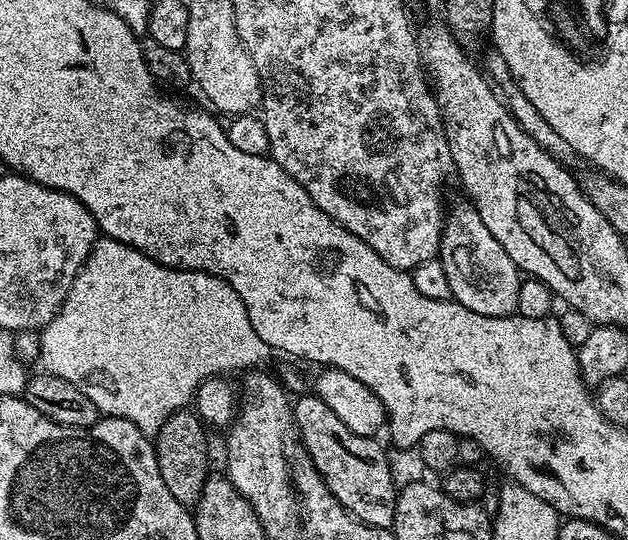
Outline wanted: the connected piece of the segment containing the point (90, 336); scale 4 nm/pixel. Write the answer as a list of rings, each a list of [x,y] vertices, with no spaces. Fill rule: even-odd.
[[[99,237],[94,240],[92,249],[88,253],[88,257],[84,261],[84,265],[76,273],[76,277],[72,281],[72,285],[68,289],[68,297],[64,301],[64,305],[58,310],[58,315],[52,317],[52,321],[46,327],[42,328],[40,332],[42,340],[42,348],[38,354],[40,364],[42,363],[41,370],[47,375],[55,375],[56,377],[64,377],[64,381],[72,381],[72,385],[76,385],[76,389],[80,389],[80,393],[88,396],[88,401],[92,401],[92,405],[96,405],[96,409],[103,416],[106,417],[120,417],[132,421],[132,425],[136,425],[136,429],[140,429],[147,437],[152,437],[160,429],[160,425],[164,425],[164,421],[174,411],[183,410],[193,400],[195,391],[198,390],[198,384],[203,379],[213,379],[221,376],[223,373],[230,373],[226,371],[238,371],[237,373],[245,372],[247,369],[262,369],[267,366],[266,362],[272,358],[272,352],[268,345],[264,345],[264,341],[260,341],[259,335],[256,334],[256,329],[252,329],[252,321],[248,321],[248,309],[244,305],[244,301],[240,301],[240,293],[236,293],[236,289],[232,289],[232,285],[228,285],[221,275],[210,275],[206,271],[182,271],[178,267],[164,267],[162,264],[152,261],[144,252],[132,249],[128,245],[124,245],[115,239],[108,239]]]

